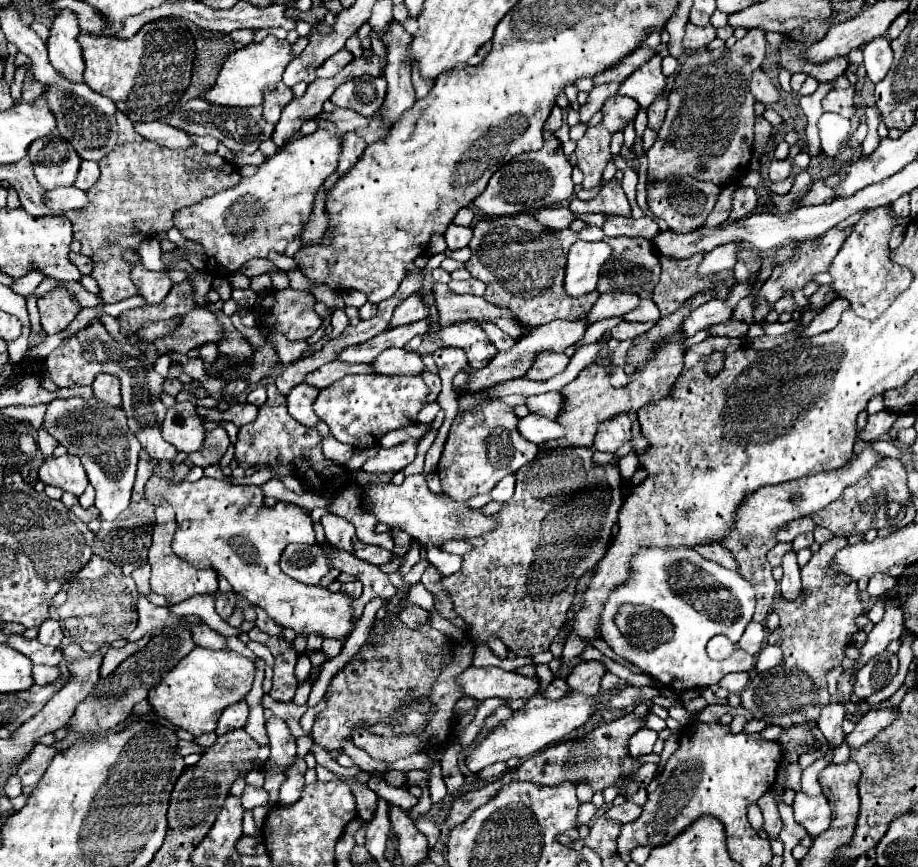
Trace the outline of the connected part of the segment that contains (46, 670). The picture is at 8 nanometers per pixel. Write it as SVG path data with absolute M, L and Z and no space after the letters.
M33 666L33 682L35 684L51 684L59 678L59 670L51 666Z

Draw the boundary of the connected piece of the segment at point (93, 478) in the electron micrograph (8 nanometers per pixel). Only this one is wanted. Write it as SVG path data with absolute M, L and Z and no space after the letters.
M81 396L71 398L55 398L47 406L47 414L43 420L43 428L63 444L69 454L81 458L89 482L93 484L97 498L95 506L101 512L101 520L117 518L131 504L131 488L137 470L137 454L141 444L135 434L127 426L127 416L121 408L113 410L113 406L105 406L105 402L97 402L95 396L85 400Z

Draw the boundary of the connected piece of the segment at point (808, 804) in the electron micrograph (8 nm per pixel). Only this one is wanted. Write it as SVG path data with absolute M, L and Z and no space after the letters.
M797 792L795 802L793 802L793 810L795 810L795 820L813 838L819 836L821 832L825 832L831 824L831 808L829 808L823 794L811 798L811 796L805 796L803 792Z

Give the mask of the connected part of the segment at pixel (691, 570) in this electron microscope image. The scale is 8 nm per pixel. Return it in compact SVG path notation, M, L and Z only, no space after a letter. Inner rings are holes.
M641 546L639 552L631 558L629 568L631 568L629 580L617 586L609 594L599 622L601 638L609 644L609 648L617 656L641 668L643 672L659 680L663 686L671 686L679 692L713 686L725 674L749 672L755 668L757 656L751 656L741 648L737 648L727 660L721 662L711 660L705 652L705 644L717 634L727 636L731 642L739 642L745 632L745 626L753 618L755 590L737 572L727 570L711 560L705 560L701 554L697 554L693 548L687 546L679 546L679 548ZM625 602L643 604L663 612L675 626L673 638L651 652L637 650L635 646L631 646L615 626L615 614L619 606Z

